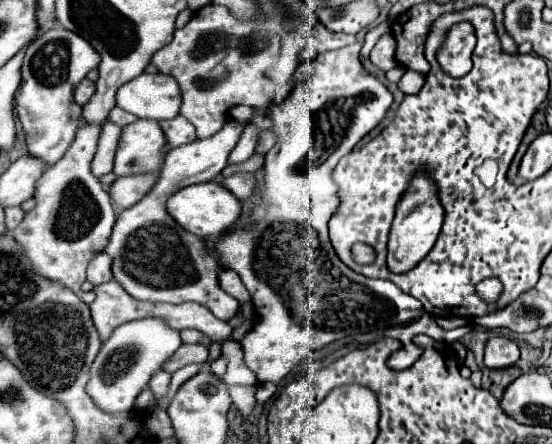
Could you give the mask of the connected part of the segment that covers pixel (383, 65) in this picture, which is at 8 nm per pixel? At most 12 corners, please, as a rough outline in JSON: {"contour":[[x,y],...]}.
{"contour":[[385,32],[371,50],[371,62],[383,72],[395,68],[395,42]]}

